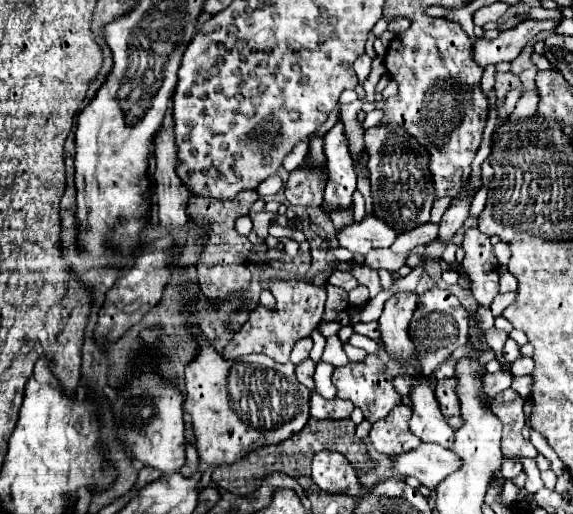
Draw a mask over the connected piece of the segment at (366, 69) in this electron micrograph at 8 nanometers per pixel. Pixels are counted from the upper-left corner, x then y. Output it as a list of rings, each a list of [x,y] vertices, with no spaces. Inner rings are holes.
[[[365,53],[365,55],[361,55],[357,61],[355,61],[355,73],[357,73],[357,77],[359,77],[359,81],[363,83],[367,77],[369,77],[369,73],[371,73],[371,57]]]

